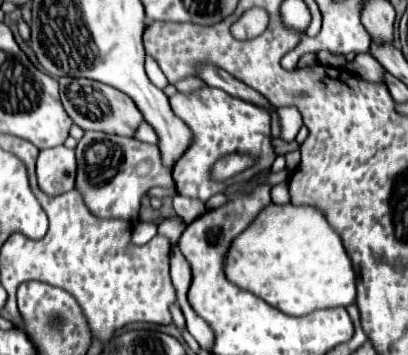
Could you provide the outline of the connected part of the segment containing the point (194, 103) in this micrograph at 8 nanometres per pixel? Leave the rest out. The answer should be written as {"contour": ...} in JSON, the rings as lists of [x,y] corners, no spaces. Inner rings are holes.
{"contour":[[[206,87],[202,91],[194,93],[176,93],[170,97],[170,105],[174,113],[194,131],[194,143],[184,153],[184,157],[176,163],[172,169],[172,177],[176,183],[176,191],[186,197],[196,197],[202,201],[208,201],[212,195],[222,193],[230,183],[249,181],[255,175],[266,169],[271,169],[272,161],[276,159],[274,147],[270,143],[270,113],[258,105],[246,103],[238,97],[228,95],[226,91]],[[230,153],[242,153],[242,155],[254,155],[256,165],[252,165],[248,171],[242,171],[240,175],[228,179],[230,183],[216,183],[210,175],[212,165]]]}

